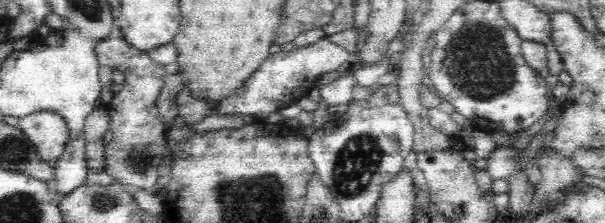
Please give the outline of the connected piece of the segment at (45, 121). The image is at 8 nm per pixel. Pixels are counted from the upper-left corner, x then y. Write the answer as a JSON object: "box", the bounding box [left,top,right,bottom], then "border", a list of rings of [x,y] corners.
{"box":[18,111,70,167],"border":[[[41,111],[19,119],[18,129],[29,141],[37,158],[55,167],[70,141],[70,131],[60,113]]]}

